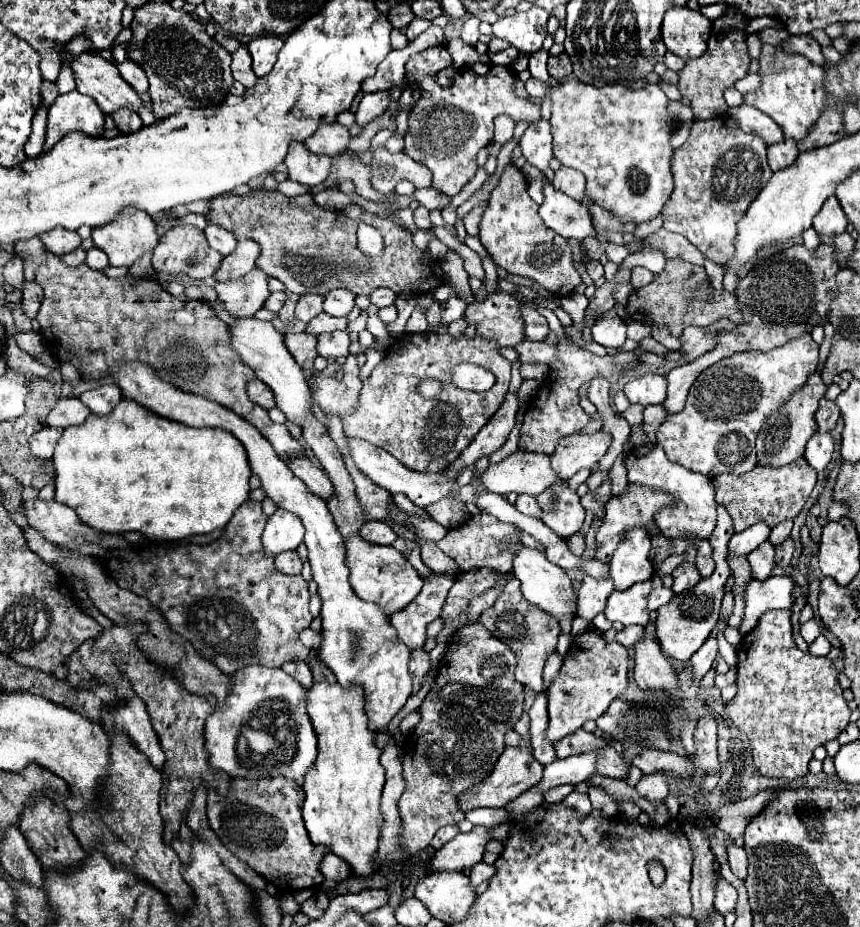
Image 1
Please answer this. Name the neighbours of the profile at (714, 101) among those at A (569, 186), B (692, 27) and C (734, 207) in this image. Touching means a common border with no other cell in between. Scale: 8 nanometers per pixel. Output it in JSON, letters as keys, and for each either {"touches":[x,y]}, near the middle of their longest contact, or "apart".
{"A":"apart","B":{"touches":[706,46]},"C":{"touches":[711,118]}}

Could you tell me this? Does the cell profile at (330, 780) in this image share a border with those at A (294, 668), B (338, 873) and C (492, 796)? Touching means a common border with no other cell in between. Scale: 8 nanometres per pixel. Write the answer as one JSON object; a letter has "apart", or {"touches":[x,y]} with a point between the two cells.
{"A":{"touches":[312,677]},"B":{"touches":[343,861]},"C":"apart"}

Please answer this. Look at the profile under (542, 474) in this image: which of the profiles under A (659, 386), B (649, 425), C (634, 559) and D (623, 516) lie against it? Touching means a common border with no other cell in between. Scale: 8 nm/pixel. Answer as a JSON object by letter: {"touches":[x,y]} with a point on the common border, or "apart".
{"A":"apart","B":"apart","C":"apart","D":"apart"}

